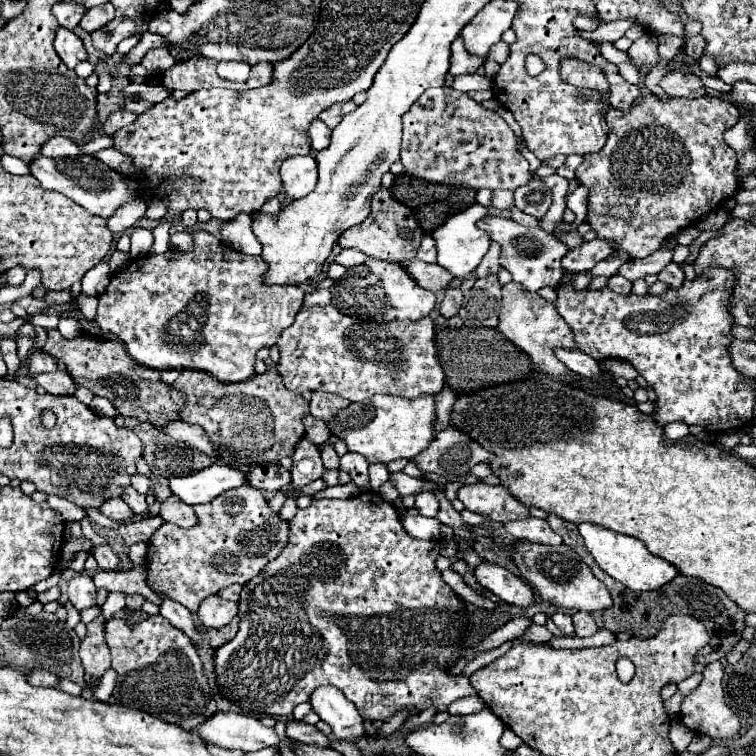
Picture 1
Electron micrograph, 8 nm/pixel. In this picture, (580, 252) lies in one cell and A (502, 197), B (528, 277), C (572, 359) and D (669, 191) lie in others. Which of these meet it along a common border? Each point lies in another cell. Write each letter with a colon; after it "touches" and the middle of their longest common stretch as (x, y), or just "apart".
A: apart
B: touches (561, 259)
C: apart
D: touches (607, 240)

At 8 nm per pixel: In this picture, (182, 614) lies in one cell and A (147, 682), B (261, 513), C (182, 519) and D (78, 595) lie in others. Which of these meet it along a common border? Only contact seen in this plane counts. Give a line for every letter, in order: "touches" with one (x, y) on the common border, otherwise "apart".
A: touches (177, 628)
B: touches (178, 601)
C: apart
D: apart

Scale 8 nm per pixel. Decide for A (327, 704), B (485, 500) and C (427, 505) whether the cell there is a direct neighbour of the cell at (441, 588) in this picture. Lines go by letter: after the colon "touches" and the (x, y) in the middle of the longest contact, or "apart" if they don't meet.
A: touches (343, 694)
B: apart
C: apart

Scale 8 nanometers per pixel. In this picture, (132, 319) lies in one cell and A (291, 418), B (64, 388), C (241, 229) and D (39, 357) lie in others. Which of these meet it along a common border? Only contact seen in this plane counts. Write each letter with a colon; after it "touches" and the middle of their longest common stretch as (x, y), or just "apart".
A: touches (217, 378)
B: apart
C: touches (237, 249)
D: apart

